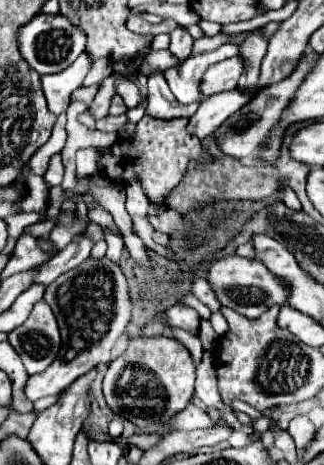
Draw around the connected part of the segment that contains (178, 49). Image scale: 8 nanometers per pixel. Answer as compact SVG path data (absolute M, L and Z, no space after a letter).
M178 26L176 30L172 30L170 38L172 38L172 42L170 42L170 52L172 52L176 58L180 58L180 60L188 58L190 52L192 52L194 39L187 32L186 28Z

